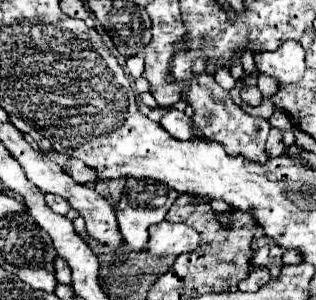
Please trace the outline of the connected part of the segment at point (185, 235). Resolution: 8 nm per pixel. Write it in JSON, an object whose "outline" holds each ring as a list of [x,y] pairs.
{"outline":[[[157,223],[149,229],[149,241],[145,251],[149,255],[181,255],[197,249],[199,233],[183,223]]]}

